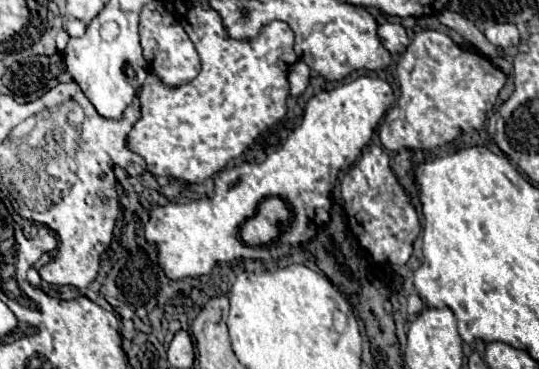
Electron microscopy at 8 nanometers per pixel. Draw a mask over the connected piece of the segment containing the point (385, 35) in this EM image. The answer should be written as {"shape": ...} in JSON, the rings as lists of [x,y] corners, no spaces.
{"shape":[[[387,21],[387,23],[379,25],[379,39],[391,55],[403,53],[405,47],[409,45],[409,37],[407,37],[403,25],[399,25],[399,23],[389,23]]]}

